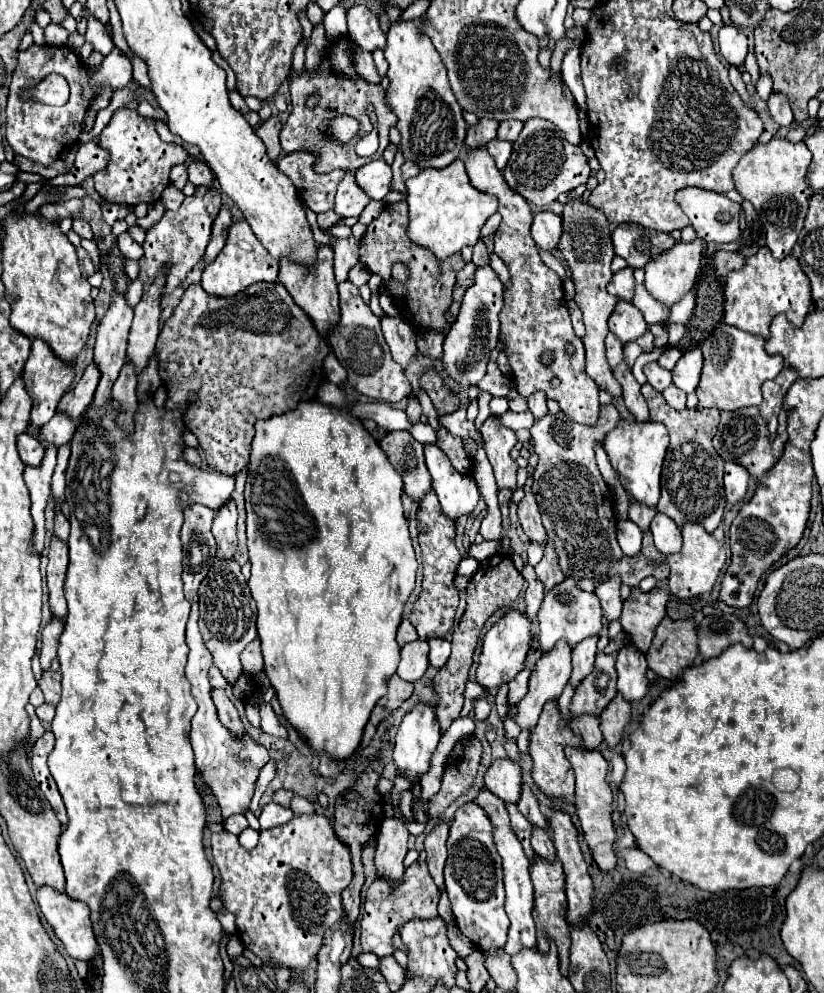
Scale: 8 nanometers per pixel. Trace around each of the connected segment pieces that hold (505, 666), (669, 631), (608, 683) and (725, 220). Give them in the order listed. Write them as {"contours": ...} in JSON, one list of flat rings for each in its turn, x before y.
{"contours":[[[511,610,501,620,497,620,483,638,483,648,477,666,477,682,485,688,495,688,503,682,513,680,525,668,525,658,527,652,531,650,531,640,533,640,531,622,519,610]],[[663,618,661,624,657,626,655,638,645,658,655,674,673,680,681,674,681,670,693,664,697,654,699,650,695,622,691,618,689,620]],[[599,652,595,658,593,672,581,680,579,688,575,688,575,696,571,700,571,714,595,714,599,716,601,710,613,700,617,694,617,672,613,656]],[[681,188,675,194,697,236,705,242,735,242,741,234,739,212,741,206,731,202,725,194,715,194,703,188]]]}

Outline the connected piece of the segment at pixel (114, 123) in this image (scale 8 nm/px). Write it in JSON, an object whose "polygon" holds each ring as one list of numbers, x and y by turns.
{"polygon":[[119,108,99,136,99,146,111,154,111,160,105,170,95,174,95,190,107,200,127,206,137,206,139,202,151,204,161,198,161,192,169,186,169,170,175,164,187,160,187,152,177,144,165,144,157,130,153,118,143,118,137,110]]}

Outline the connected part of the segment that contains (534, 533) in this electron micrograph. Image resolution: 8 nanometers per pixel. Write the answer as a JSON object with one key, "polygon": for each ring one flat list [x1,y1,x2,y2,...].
{"polygon":[[527,466,527,482,525,482,525,488,523,488,525,490,525,496,519,502,519,506,517,506,517,516,519,516,521,528,529,536,529,540,545,544,549,538,547,538,547,532,545,532,543,524,541,524,541,512,537,508,537,502,535,502,533,492,531,492,533,472,535,472,535,468,533,466]]}

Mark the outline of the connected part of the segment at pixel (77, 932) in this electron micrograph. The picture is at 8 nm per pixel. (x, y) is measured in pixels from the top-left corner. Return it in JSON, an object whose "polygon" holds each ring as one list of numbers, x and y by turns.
{"polygon":[[51,886,37,890,37,902,71,958,91,960,97,954,97,942,87,904,71,900,65,892,55,892]]}

